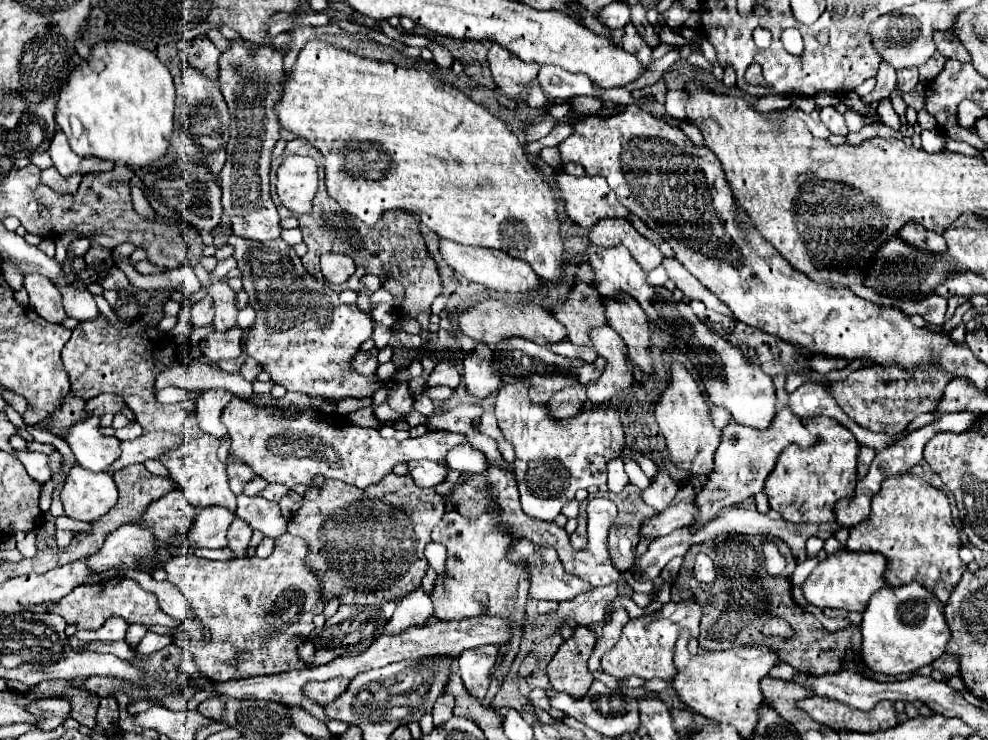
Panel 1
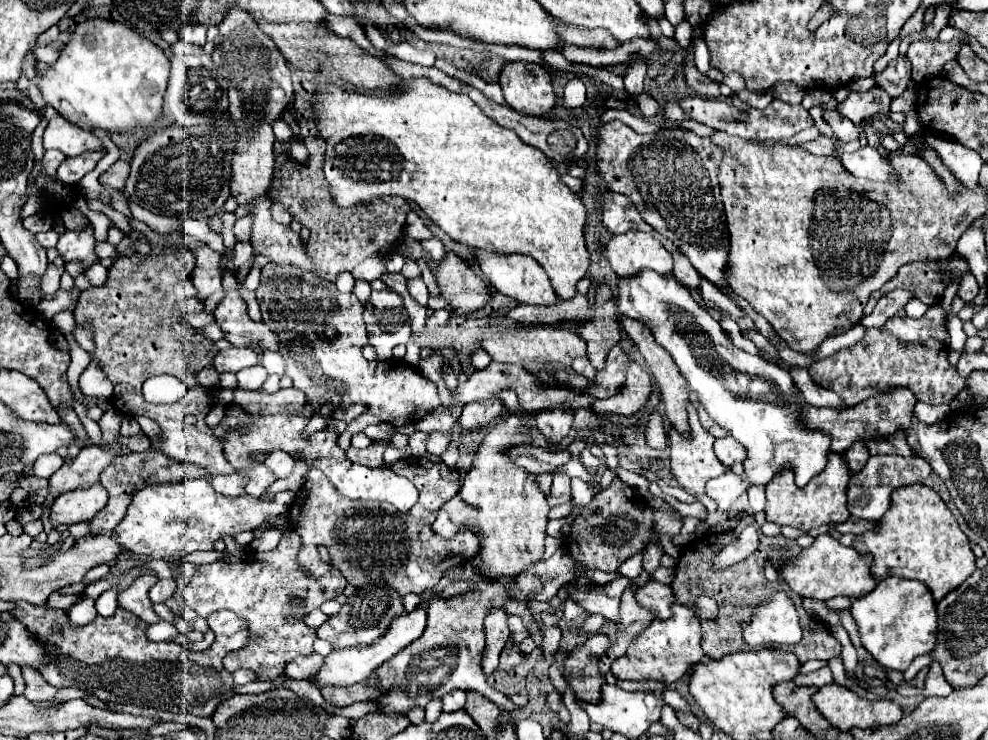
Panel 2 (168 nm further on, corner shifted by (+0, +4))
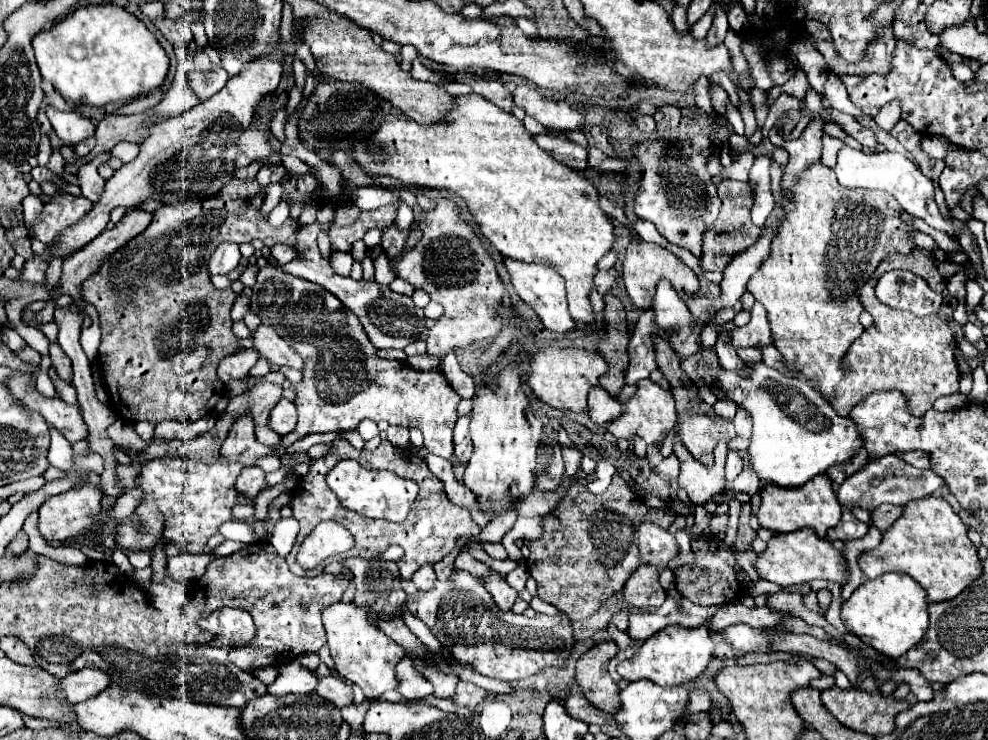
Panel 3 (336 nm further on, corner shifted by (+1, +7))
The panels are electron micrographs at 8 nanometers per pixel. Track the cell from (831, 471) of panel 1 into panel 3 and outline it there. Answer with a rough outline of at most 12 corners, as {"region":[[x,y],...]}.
{"region":[[827,473],[785,489],[763,485],[761,527],[819,537],[841,521]]}

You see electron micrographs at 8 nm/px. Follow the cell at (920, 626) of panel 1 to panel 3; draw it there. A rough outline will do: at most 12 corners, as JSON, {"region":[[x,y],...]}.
{"region":[[885,573],[841,605],[849,633],[899,659],[929,627],[925,589]]}

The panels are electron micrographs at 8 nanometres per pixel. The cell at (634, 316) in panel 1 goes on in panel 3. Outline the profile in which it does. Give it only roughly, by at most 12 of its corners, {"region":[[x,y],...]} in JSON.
{"region":[[652,337],[657,365],[671,383],[675,431],[705,465],[733,423],[699,399],[663,337]]}

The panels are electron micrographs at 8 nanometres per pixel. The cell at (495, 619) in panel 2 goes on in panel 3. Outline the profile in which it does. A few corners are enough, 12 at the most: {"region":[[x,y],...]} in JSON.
{"region":[[499,575],[487,581],[491,593],[501,611],[509,611],[517,599],[515,591]]}

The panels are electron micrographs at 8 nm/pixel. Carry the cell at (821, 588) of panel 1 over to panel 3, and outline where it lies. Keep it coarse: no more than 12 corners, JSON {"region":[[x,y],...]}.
{"region":[[809,527],[781,533],[755,569],[777,585],[849,581],[843,553]]}

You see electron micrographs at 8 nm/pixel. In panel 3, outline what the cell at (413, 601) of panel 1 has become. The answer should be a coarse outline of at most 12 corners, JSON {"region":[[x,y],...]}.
{"region":[[291,661],[267,687],[271,695],[313,693],[317,675]]}

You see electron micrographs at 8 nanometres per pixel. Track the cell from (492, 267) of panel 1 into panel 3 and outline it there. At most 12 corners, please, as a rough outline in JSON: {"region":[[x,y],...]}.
{"region":[[505,259],[511,283],[547,329],[573,329],[565,281],[547,265]]}

